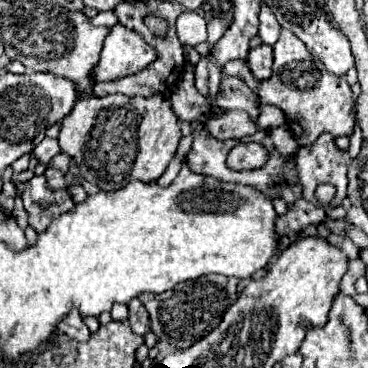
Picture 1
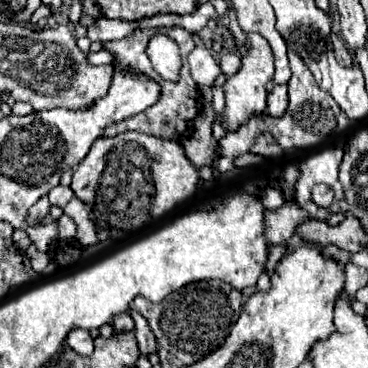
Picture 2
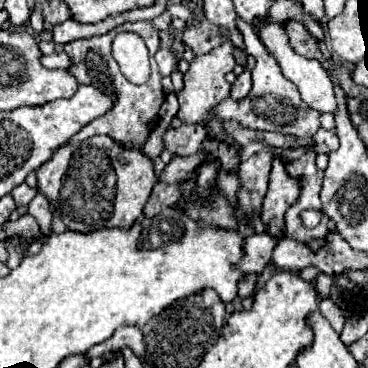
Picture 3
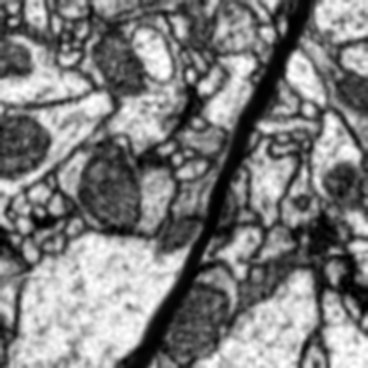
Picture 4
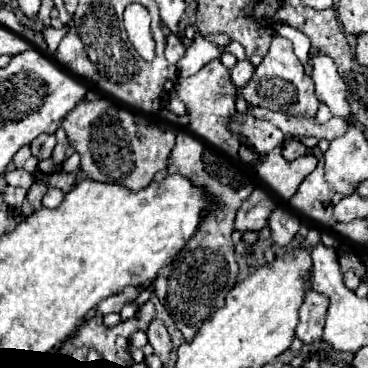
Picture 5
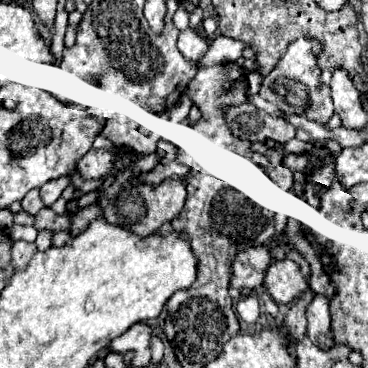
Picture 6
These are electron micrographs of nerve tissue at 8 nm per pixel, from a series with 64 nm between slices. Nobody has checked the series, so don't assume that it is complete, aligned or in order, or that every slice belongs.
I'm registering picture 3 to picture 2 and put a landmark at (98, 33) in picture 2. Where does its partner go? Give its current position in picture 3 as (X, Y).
(62, 35)

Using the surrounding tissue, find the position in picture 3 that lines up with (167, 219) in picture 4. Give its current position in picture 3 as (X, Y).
(142, 220)

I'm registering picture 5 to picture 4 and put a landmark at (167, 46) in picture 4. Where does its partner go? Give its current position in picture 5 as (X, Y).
(153, 25)

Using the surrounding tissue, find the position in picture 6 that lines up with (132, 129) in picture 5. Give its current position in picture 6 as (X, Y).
(141, 172)

